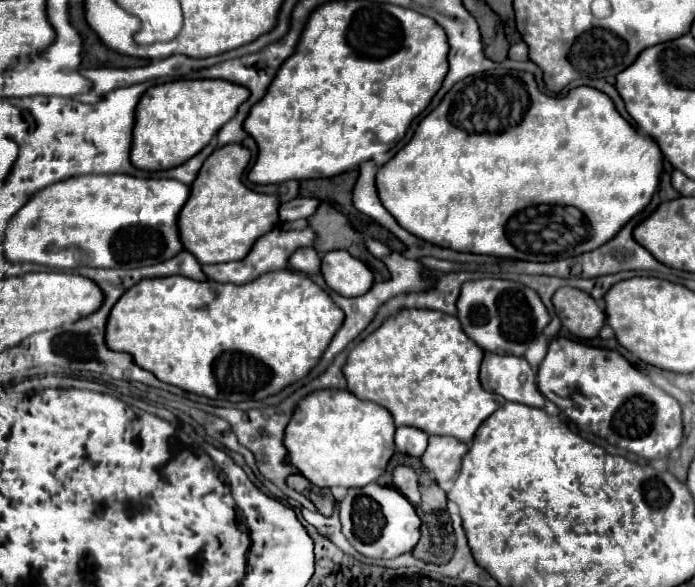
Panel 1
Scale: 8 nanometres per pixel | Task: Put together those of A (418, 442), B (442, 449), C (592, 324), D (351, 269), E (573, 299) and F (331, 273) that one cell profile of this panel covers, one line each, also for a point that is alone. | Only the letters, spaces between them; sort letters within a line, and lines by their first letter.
A
B
C E
D F

